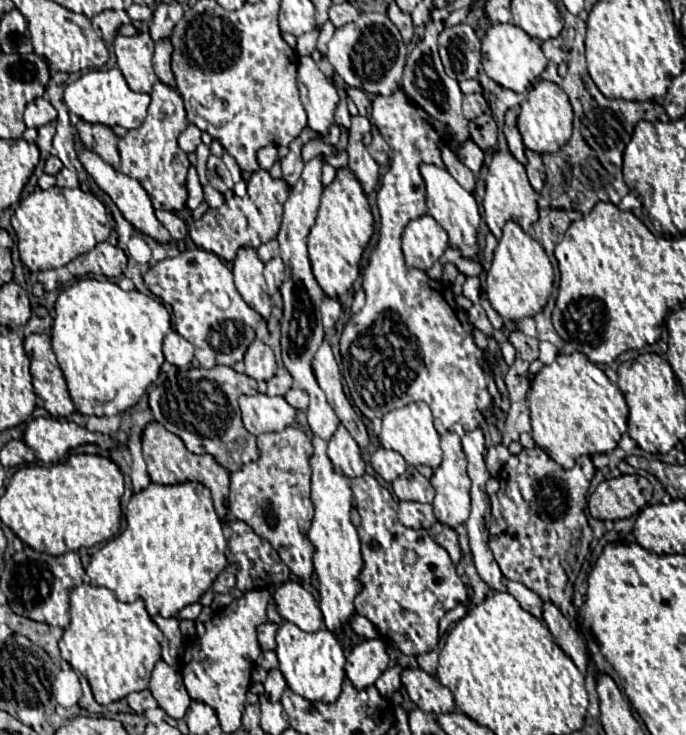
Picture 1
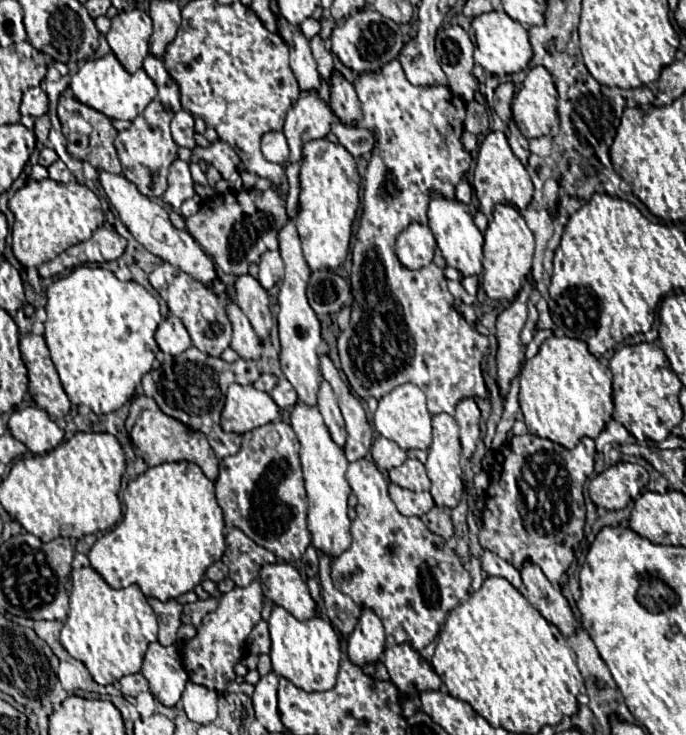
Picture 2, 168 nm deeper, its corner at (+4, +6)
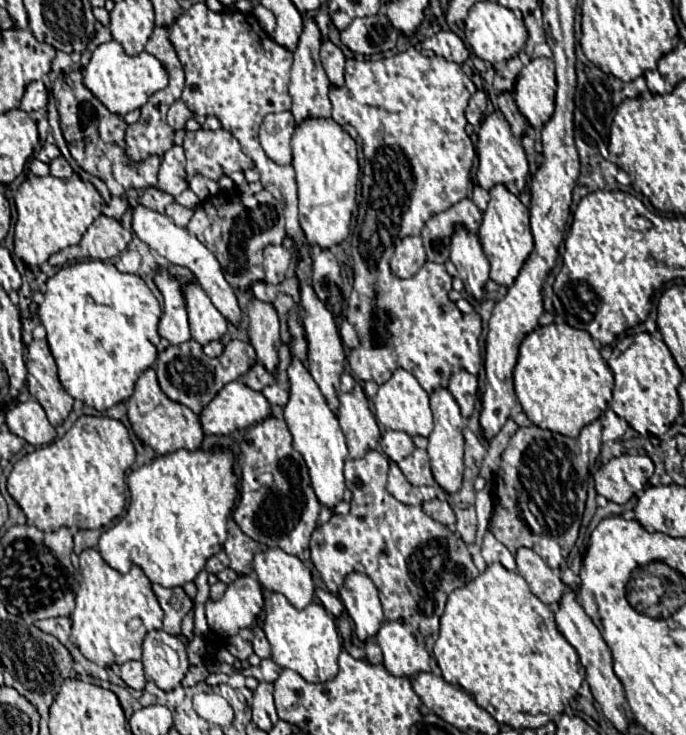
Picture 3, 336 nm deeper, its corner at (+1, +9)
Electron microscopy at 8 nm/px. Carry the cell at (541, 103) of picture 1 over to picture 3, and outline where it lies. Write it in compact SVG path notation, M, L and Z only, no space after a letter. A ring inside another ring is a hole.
M533 58L521 70L513 98L533 128L543 128L549 116L553 116L555 88L555 64L551 58Z

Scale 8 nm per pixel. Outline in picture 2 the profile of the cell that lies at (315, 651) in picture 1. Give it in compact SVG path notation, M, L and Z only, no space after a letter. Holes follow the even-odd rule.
M276 605L268 619L268 631L272 639L270 659L278 675L286 677L304 691L328 691L334 687L342 653L340 653L338 635L330 625L330 621L322 617L298 621L284 607Z

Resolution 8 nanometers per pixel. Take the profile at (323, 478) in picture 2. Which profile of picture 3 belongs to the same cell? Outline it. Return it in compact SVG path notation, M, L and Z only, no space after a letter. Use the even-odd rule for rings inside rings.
M293 358L291 366L287 368L287 374L291 382L291 396L285 406L285 422L289 426L289 432L293 434L293 446L305 458L317 500L321 502L321 506L335 510L335 506L343 502L343 492L345 492L345 478L343 478L343 464L347 458L345 436L339 428L335 414L329 410L321 390L311 378L309 370L297 358Z

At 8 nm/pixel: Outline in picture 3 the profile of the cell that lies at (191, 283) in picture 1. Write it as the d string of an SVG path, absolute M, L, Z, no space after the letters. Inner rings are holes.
M197 280L183 286L183 296L187 304L191 336L201 346L209 344L211 340L221 340L227 334L227 320L221 312L213 306L205 290L199 286Z

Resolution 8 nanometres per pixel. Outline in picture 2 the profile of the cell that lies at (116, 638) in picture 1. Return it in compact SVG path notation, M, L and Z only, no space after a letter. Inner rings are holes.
M92 567L72 569L70 611L60 633L60 643L86 665L96 683L108 685L140 671L148 643L157 641L158 619L138 585L112 589Z

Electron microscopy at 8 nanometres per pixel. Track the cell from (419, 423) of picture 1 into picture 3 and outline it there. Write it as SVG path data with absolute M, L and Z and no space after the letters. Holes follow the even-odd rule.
M401 368L395 370L393 376L383 386L379 386L379 392L373 398L373 404L375 404L375 416L385 428L405 432L411 438L415 438L415 436L425 436L427 438L433 430L429 394L421 388L421 384L417 382L417 378L411 372L405 372Z

